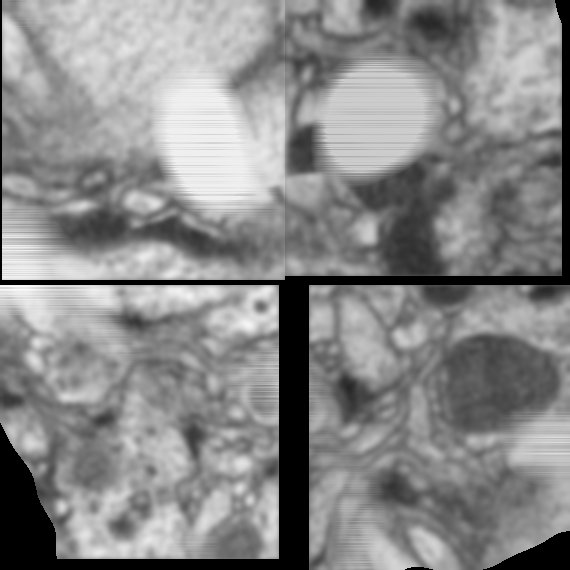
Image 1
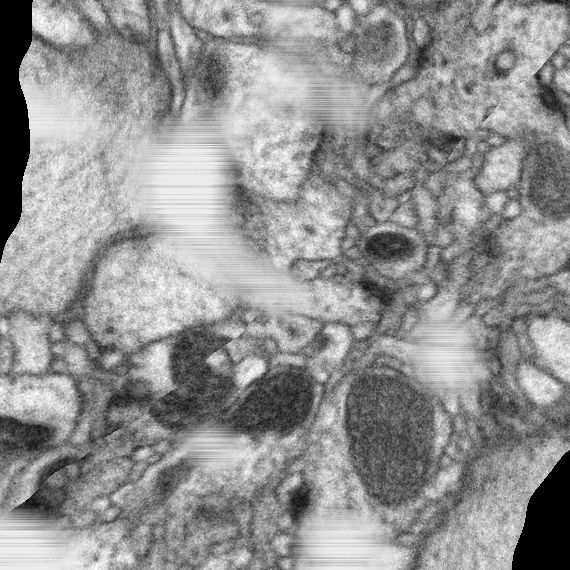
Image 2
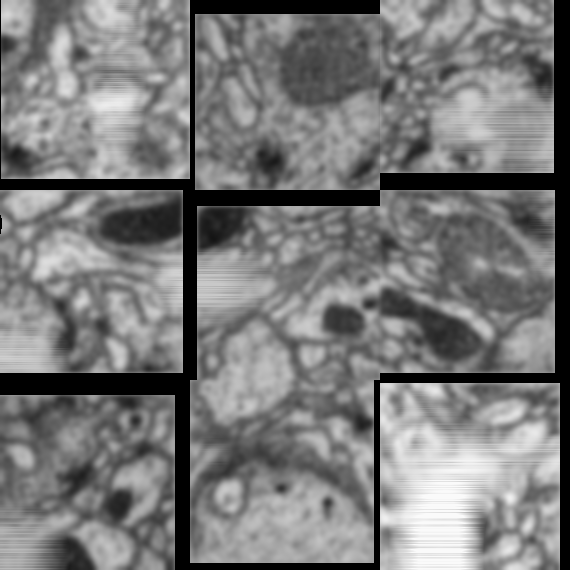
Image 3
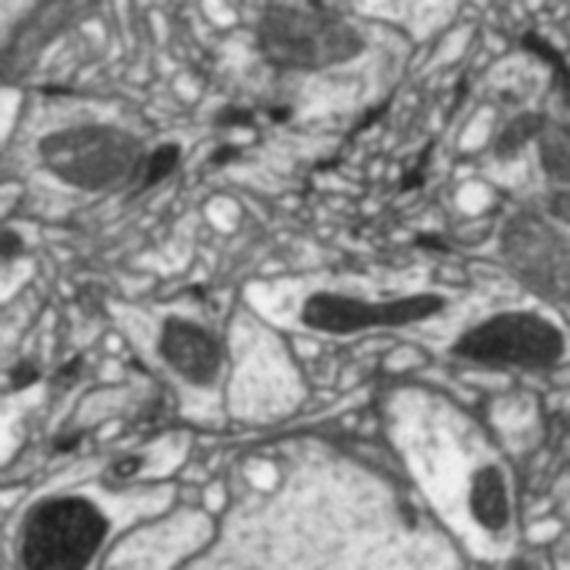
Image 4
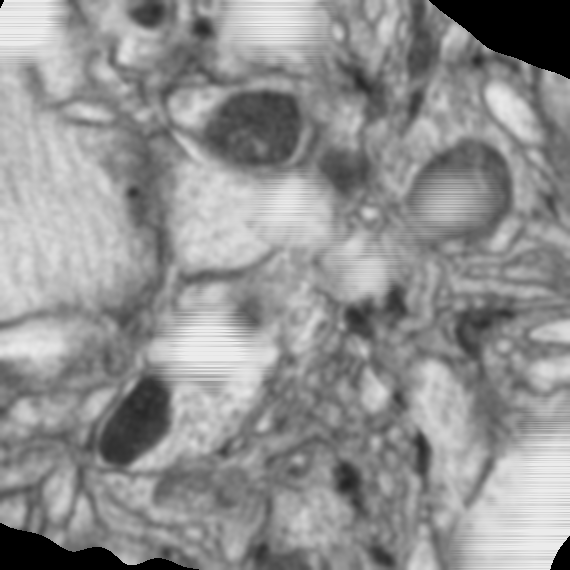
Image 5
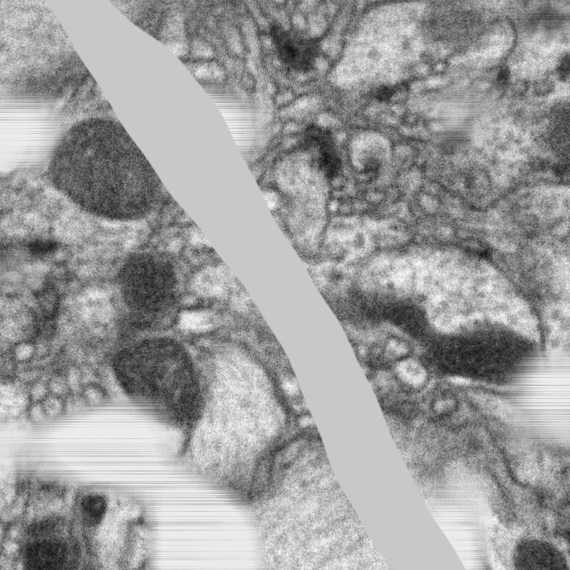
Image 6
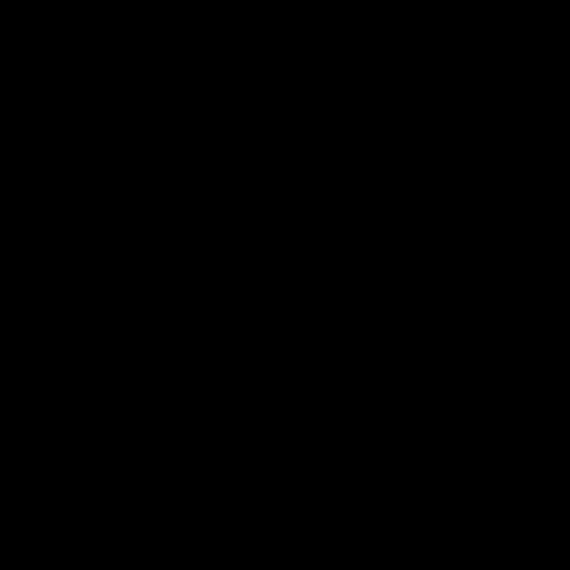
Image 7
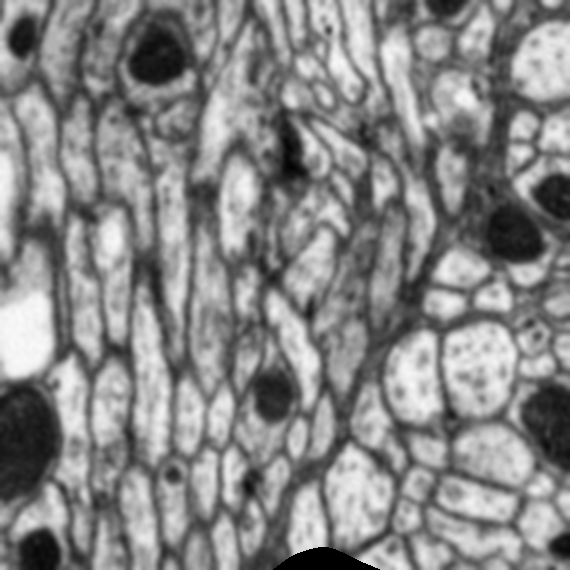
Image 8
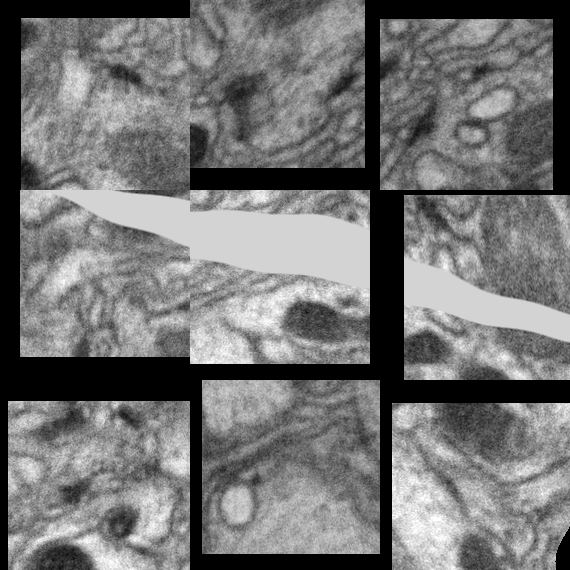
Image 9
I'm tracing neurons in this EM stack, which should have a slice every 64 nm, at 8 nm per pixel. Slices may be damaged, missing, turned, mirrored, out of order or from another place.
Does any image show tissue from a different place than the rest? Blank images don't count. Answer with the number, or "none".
8

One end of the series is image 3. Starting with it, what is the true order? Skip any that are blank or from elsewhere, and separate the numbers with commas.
3, 9, 4, 5, 6, 1, 2

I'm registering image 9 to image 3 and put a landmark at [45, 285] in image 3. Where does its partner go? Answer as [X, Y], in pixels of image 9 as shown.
[65, 293]

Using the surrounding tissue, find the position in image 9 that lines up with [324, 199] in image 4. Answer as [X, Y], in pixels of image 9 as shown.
[343, 120]

